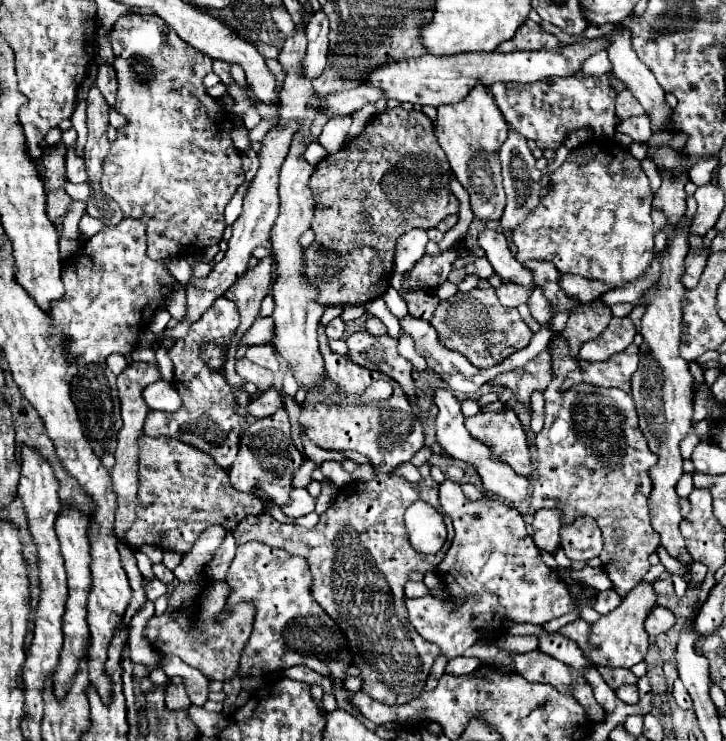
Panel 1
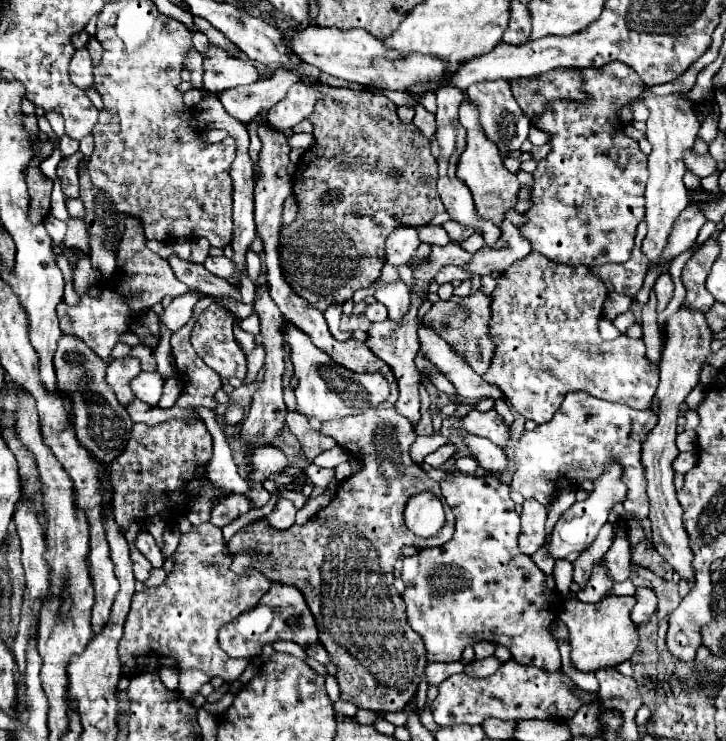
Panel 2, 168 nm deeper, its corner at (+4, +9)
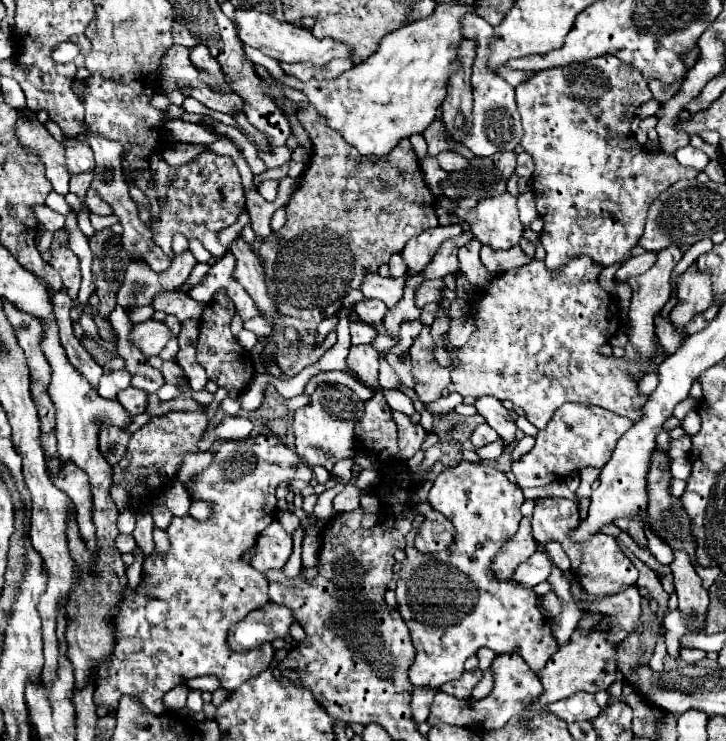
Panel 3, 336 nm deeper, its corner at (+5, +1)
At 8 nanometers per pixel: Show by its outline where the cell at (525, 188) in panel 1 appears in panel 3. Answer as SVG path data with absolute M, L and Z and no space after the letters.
M468 14L462 20L462 34L468 40L476 42L476 60L472 66L472 92L474 92L474 124L470 136L464 138L464 146L470 148L476 156L492 156L496 152L514 150L524 136L524 128L520 126L520 112L516 110L514 88L504 84L500 76L488 70L488 56L490 56L490 38L492 26L480 18L478 14Z

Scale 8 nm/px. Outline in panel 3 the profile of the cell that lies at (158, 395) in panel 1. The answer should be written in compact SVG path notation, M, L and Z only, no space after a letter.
M126 388L118 394L118 402L134 416L134 414L142 414L148 408L148 394L140 388Z

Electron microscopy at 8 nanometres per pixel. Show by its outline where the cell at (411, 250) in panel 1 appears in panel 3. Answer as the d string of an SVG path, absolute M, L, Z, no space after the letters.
M392 254L392 258L390 258L388 266L390 266L390 274L392 274L392 278L400 278L400 276L404 276L404 274L406 274L406 270L408 270L408 268L404 266L402 254Z

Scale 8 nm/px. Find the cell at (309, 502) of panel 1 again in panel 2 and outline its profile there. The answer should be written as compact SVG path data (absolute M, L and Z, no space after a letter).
M281 498L281 500L277 502L277 506L273 508L273 512L267 516L267 522L269 522L269 526L275 528L275 530L287 530L289 526L293 526L295 514L297 514L295 506L293 506L289 500Z

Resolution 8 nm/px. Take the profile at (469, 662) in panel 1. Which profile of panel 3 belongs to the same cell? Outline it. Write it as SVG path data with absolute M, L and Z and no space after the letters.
M414 690L412 692L412 718L416 720L416 724L422 724L428 718L434 694L436 690Z

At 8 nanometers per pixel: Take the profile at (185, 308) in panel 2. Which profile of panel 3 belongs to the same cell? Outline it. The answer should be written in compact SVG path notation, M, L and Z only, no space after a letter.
M146 320L146 322L134 326L130 338L132 338L132 344L136 348L140 348L146 358L150 358L150 356L158 356L162 352L162 348L172 338L172 332L164 322Z

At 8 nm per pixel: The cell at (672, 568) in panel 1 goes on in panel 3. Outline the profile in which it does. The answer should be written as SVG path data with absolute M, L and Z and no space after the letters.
M677 608L674 612L665 615L663 625L667 629L665 635L667 653L678 658L680 638L688 632L685 618Z

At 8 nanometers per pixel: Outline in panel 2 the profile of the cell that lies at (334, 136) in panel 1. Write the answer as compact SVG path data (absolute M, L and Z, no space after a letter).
M293 134L293 136L289 136L289 146L291 148L307 150L311 144L313 144L313 136L311 134Z

